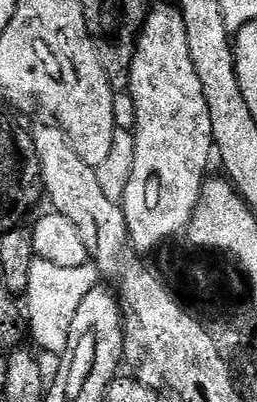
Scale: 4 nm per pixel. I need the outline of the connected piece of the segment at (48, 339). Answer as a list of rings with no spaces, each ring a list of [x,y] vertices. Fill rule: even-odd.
[[[34,258],[31,265],[31,277],[27,281],[25,295],[31,297],[36,291],[41,291],[41,319],[37,315],[28,316],[27,331],[33,334],[33,339],[45,351],[50,351],[53,357],[59,357],[67,349],[67,337],[71,333],[71,321],[75,317],[75,309],[79,309],[83,297],[91,293],[91,289],[98,286],[99,272],[96,267],[86,265],[76,267],[71,273],[71,277],[66,281],[65,287],[57,283],[57,275],[66,274],[63,265],[51,265],[51,261]],[[29,323],[29,327],[28,327]]]

